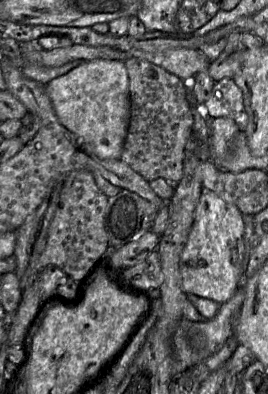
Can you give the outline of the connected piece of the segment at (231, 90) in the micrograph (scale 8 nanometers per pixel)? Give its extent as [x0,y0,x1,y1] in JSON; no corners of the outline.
[202,78,248,132]

